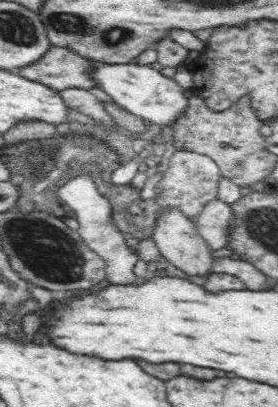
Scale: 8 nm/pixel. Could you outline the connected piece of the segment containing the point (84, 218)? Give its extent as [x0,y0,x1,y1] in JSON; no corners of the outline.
[58,174,139,285]

